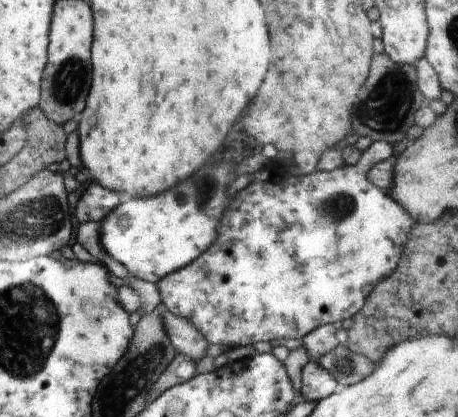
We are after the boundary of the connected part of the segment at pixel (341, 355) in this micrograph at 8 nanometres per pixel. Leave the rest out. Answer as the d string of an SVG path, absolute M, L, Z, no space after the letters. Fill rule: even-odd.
M344 328L338 329L336 339L340 344L328 354L324 354L320 360L315 360L337 380L339 387L343 388L368 378L377 367L366 355L352 352L346 346L348 331Z

